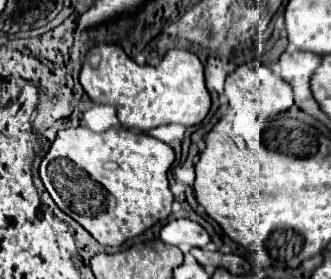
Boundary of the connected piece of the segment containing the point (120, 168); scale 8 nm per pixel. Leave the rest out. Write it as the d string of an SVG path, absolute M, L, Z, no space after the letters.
M121 125L101 133L87 127L59 129L39 165L39 177L63 213L87 229L101 245L119 247L171 215L173 193L167 171L173 159L169 145Z

